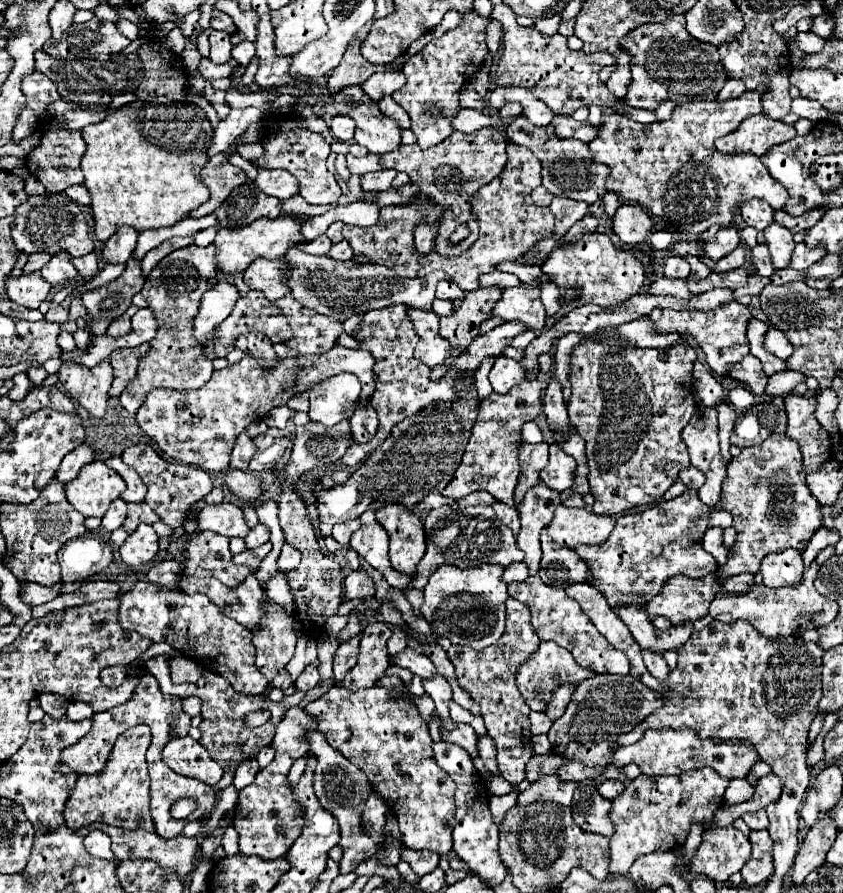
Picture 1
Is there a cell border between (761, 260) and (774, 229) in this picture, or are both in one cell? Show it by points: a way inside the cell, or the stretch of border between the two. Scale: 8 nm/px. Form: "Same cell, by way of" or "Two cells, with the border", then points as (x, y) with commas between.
Two cells, with the border (763, 242), (768, 246), (772, 258), (772, 263), (774, 264), (774, 267), (776, 267), (777, 270)

